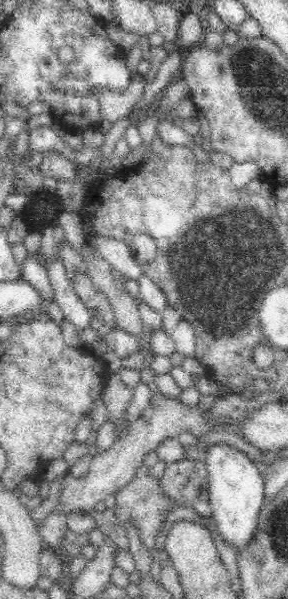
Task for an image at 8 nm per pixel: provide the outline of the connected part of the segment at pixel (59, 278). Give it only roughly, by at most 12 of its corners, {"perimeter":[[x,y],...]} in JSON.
{"perimeter":[[63,261],[43,264],[53,300],[81,334],[93,315],[74,291]]}

